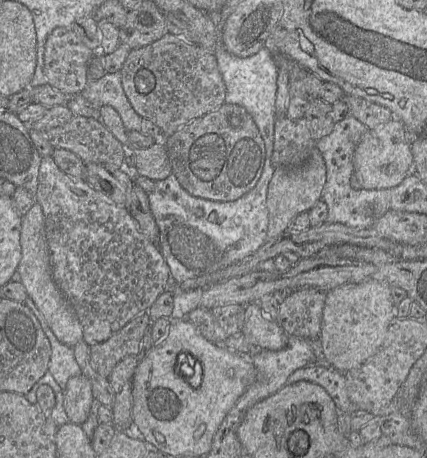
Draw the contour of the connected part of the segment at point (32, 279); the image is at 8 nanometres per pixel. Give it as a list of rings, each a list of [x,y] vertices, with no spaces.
[[[35,202],[22,218],[20,244],[22,256],[17,272],[20,273],[21,283],[24,285],[28,296],[45,317],[57,339],[65,345],[74,347],[83,340],[83,330],[73,307],[53,280],[44,214],[38,202]]]

